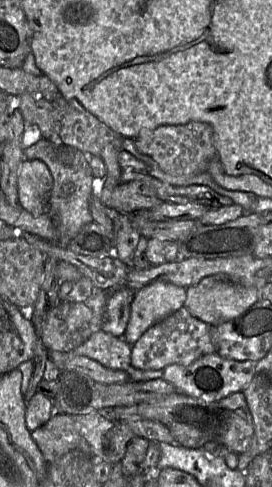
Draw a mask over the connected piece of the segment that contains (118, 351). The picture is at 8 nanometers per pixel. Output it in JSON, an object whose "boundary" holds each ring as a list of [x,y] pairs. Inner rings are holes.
{"boundary":[[[103,330],[95,331],[81,346],[73,350],[75,355],[88,357],[104,367],[125,371],[131,381],[162,379],[163,370],[142,370],[131,363],[132,345]]]}

